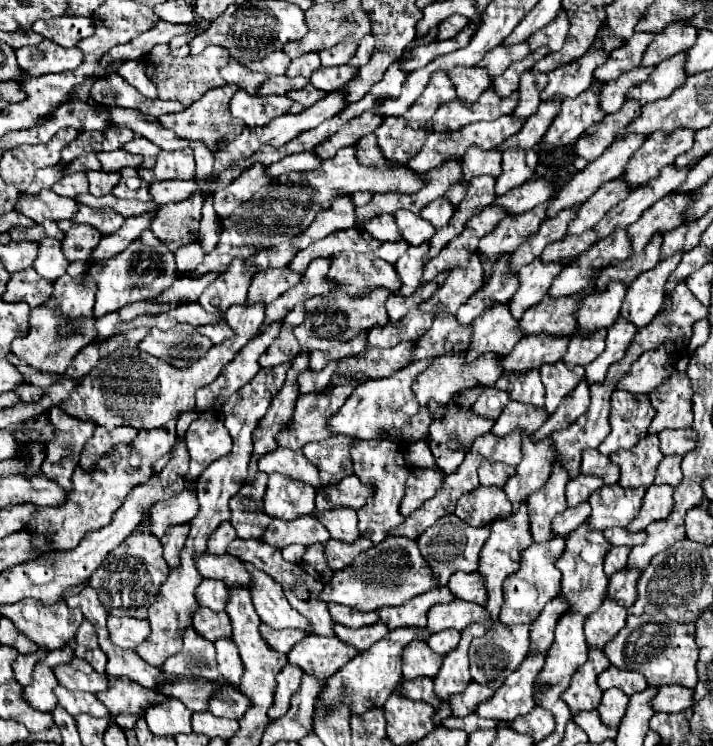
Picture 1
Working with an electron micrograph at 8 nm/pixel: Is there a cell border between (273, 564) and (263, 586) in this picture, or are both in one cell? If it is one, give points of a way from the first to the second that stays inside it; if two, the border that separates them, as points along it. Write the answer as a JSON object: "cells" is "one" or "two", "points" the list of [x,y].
{"cells":"two","points":[[244,562],[250,562],[256,569],[264,571],[266,575],[270,575],[276,583],[282,586],[290,605],[310,622],[313,634]]}

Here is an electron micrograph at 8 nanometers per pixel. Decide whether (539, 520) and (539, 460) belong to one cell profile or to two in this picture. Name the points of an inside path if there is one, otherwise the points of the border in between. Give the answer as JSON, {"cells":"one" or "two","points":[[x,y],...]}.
{"cells":"two","points":[[527,502],[532,493],[538,491],[539,488],[543,487],[543,484],[547,483],[547,478],[551,475],[551,468],[553,467],[554,462]]}

